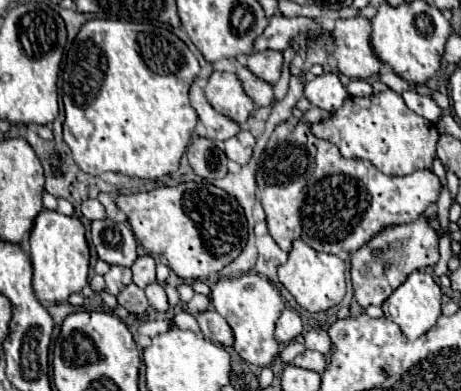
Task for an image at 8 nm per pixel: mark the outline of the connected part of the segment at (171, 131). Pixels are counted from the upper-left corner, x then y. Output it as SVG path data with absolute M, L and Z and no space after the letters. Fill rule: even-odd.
M89 20L79 30L65 54L63 78L63 140L73 152L75 162L87 174L123 172L155 180L177 172L179 160L187 150L191 132L197 124L195 108L189 102L189 86L199 74L199 62L187 44L173 32L141 22L127 20Z

